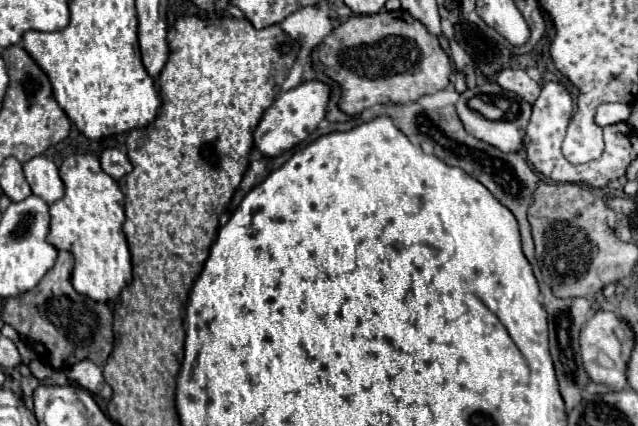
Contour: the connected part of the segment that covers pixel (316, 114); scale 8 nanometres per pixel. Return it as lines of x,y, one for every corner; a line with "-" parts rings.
308,80
298,84
296,88
282,92
276,102
266,110
264,118
254,130
254,146
264,154
264,156
278,156
284,150
294,148
298,142
308,138
320,120
326,114
326,106
330,100
330,86
320,82
320,80

